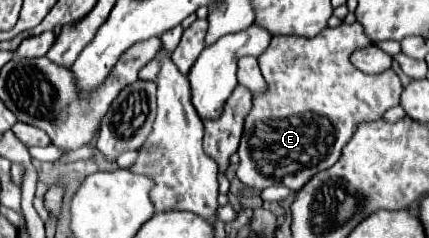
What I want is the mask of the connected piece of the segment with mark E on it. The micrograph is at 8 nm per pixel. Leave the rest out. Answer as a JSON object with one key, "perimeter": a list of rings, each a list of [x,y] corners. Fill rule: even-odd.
{"perimeter":[[[342,23],[337,27],[326,27],[316,37],[272,37],[268,49],[258,57],[262,75],[266,79],[264,95],[254,95],[254,103],[244,121],[244,133],[238,147],[240,165],[236,177],[252,189],[266,189],[270,185],[286,185],[292,191],[302,189],[316,173],[332,167],[342,147],[352,139],[356,127],[364,121],[382,119],[384,111],[400,105],[402,83],[398,75],[388,69],[378,75],[366,75],[350,63],[352,52],[368,46],[371,40],[365,35],[362,25]]]}

